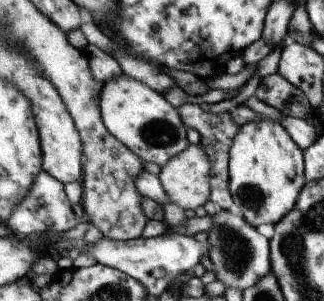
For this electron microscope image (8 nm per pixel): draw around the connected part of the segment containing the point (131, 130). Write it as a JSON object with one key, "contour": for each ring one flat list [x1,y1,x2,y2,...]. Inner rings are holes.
{"contour":[[126,73,103,84,101,113,106,128,143,161,163,167,173,156,178,156,190,146,187,126,180,111,162,93]]}

